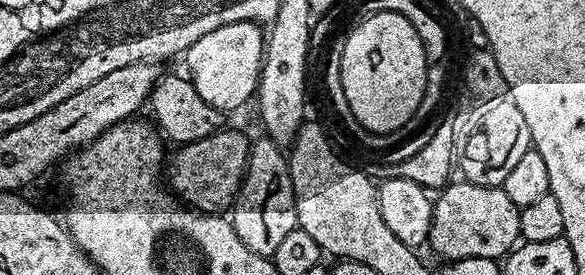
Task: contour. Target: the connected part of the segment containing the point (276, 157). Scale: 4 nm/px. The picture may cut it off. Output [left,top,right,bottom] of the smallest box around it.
[232,140,298,258]

